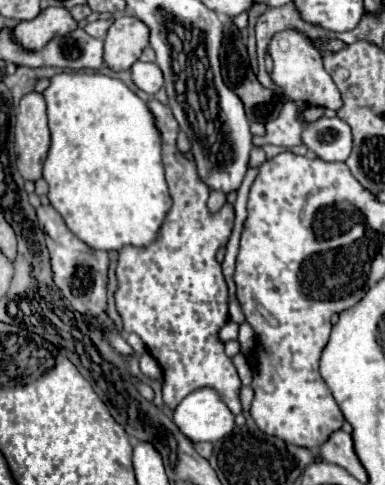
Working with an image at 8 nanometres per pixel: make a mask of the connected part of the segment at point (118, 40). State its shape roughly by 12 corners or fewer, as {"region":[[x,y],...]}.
{"region":[[118,16],[104,38],[110,70],[128,70],[148,46],[148,28]]}

